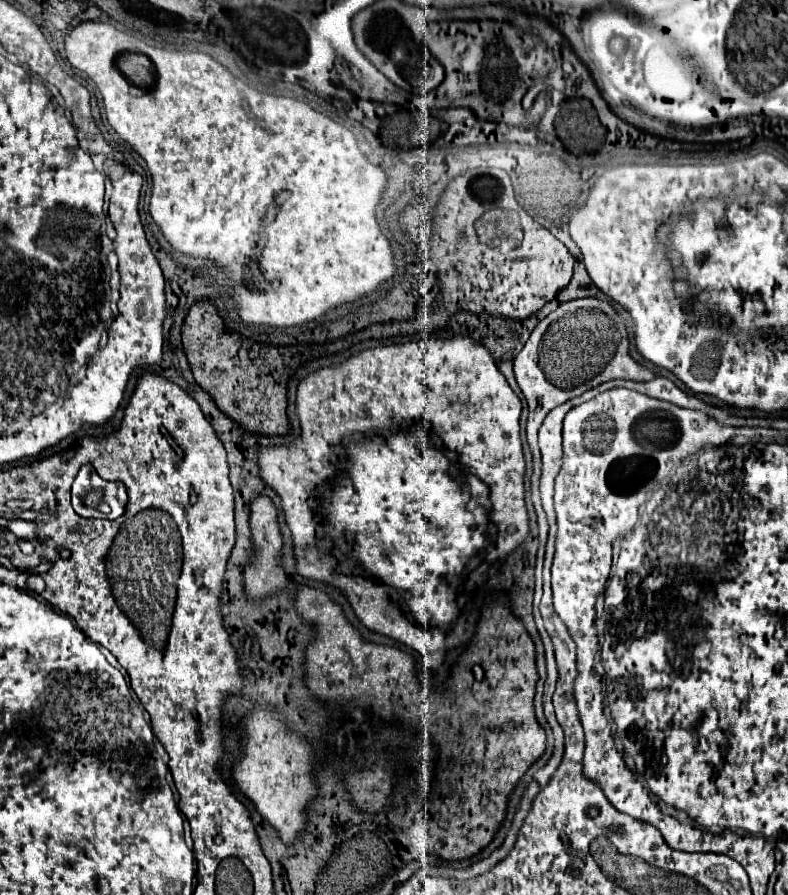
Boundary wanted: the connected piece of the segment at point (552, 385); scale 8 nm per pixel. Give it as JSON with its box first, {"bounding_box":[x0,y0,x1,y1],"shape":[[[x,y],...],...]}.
{"bounding_box":[513,297,653,507],"shape":[[[587,297],[587,299],[575,299],[575,301],[561,303],[561,305],[559,305],[559,307],[557,307],[551,315],[547,315],[545,319],[541,319],[541,321],[539,321],[539,325],[533,329],[533,333],[531,333],[529,341],[527,341],[527,343],[525,343],[525,347],[521,349],[521,353],[515,357],[515,361],[513,361],[515,379],[517,379],[517,385],[519,385],[521,393],[523,393],[523,395],[525,395],[525,399],[527,399],[527,405],[529,405],[529,417],[527,417],[527,443],[529,443],[529,447],[531,447],[531,453],[533,453],[533,465],[535,465],[535,471],[533,471],[533,475],[531,475],[531,501],[533,501],[533,507],[537,507],[537,503],[541,503],[541,499],[539,499],[539,491],[535,491],[535,477],[539,475],[539,471],[537,471],[537,469],[541,467],[541,455],[539,455],[539,447],[537,447],[537,431],[539,431],[539,427],[541,427],[541,423],[543,423],[543,419],[545,419],[545,415],[547,415],[553,407],[557,407],[557,405],[561,405],[561,403],[565,403],[565,401],[569,401],[569,399],[573,399],[573,397],[579,397],[581,393],[585,393],[585,391],[589,391],[589,389],[593,389],[593,387],[597,387],[597,385],[601,385],[601,383],[605,383],[605,381],[613,381],[613,379],[651,381],[653,373],[651,373],[649,369],[641,367],[639,363],[635,363],[635,361],[629,357],[629,353],[627,353],[627,345],[629,345],[629,337],[627,337],[625,325],[623,325],[621,317],[617,315],[615,307],[613,307],[611,303],[599,301],[599,299],[595,299],[595,297]]]}

